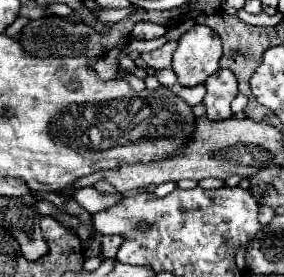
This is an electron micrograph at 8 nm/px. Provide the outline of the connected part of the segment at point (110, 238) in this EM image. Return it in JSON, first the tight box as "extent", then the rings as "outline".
{"extent":[101,235,123,257],"outline":[[[103,235],[101,245],[103,245],[103,257],[115,257],[123,239],[121,235]]]}

